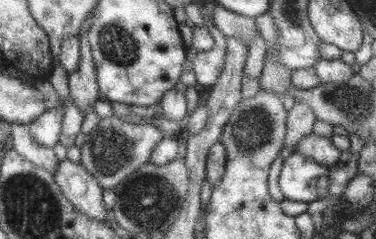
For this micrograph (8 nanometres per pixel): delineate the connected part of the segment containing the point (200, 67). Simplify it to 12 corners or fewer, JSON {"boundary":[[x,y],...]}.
{"boundary":[[213,19],[205,25],[215,46],[198,52],[191,66],[197,87],[208,90],[223,71],[227,38]]}

